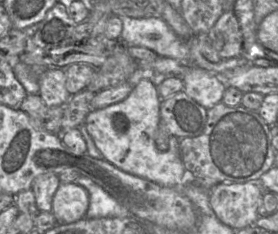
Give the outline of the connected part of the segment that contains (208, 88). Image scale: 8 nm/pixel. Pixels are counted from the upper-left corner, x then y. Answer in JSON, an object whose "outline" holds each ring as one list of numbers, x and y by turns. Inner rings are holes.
{"outline":[[189,66,181,78,183,91,206,109,221,102,228,87,215,74,197,66]]}

